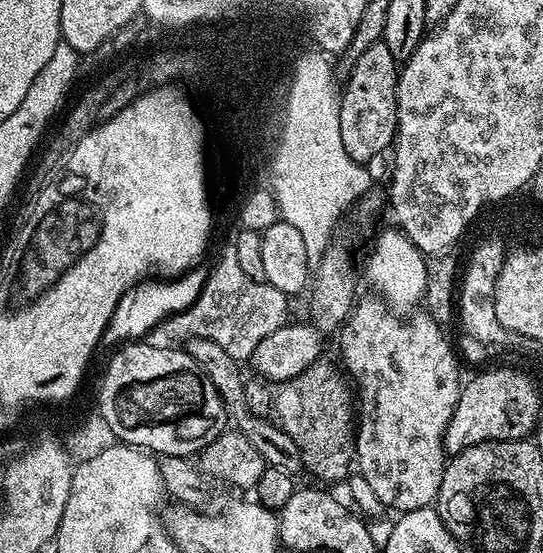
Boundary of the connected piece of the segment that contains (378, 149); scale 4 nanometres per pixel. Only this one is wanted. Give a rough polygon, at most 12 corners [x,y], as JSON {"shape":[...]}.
{"shape":[[374,41],[341,89],[354,161],[392,148],[400,62]]}

